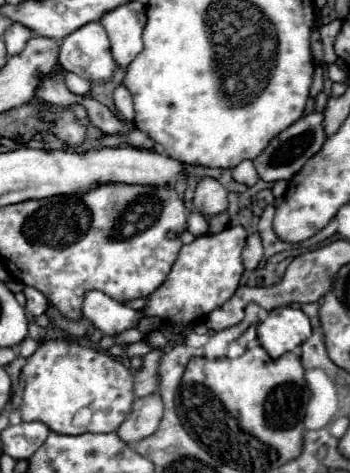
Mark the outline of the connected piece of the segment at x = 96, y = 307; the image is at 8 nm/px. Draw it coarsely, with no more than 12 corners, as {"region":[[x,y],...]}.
{"region":[[99,290],[85,292],[81,312],[105,336],[135,328],[139,310]]}

